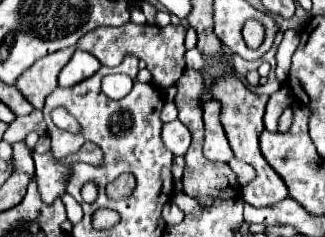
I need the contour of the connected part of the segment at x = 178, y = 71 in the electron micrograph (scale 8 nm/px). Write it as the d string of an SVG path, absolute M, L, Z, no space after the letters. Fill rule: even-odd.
M126 23L120 27L98 27L98 29L86 33L86 37L82 37L82 41L78 41L76 47L92 53L106 67L120 65L126 55L134 55L138 59L144 59L155 84L167 89L175 85L186 69L186 61L184 61L185 36L186 27L182 27L182 25L168 25L168 27L160 29L156 25Z

